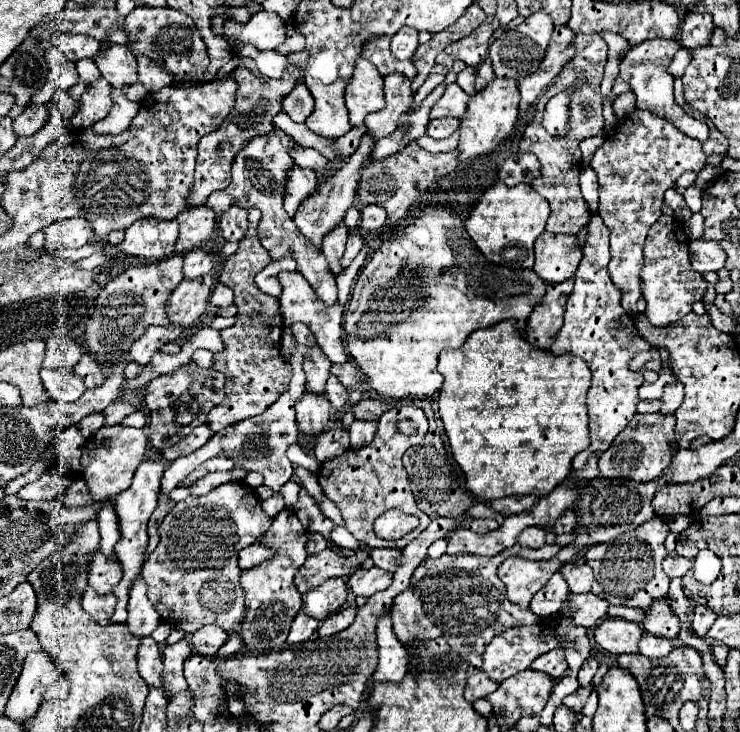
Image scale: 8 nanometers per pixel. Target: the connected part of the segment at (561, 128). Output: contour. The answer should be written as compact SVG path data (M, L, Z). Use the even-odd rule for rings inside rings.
M562 91L556 97L552 97L546 105L542 125L552 135L562 135L568 129L568 103L570 103L570 91Z

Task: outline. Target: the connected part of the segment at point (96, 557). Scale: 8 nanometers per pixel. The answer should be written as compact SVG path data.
M96 551L88 561L88 581L100 593L112 593L122 579L122 567L116 559L110 559Z

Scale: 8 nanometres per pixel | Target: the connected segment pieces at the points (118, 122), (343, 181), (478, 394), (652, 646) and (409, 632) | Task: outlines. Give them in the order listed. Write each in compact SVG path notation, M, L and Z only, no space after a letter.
M112 89L112 101L114 101L114 107L110 113L105 119L93 125L92 129L95 133L118 135L120 131L126 131L130 127L132 119L136 117L136 111L140 105L126 99L126 95L120 89Z
M368 133L362 137L362 143L360 147L356 149L356 153L346 161L346 165L338 171L334 171L332 177L324 179L318 183L316 191L298 207L296 215L294 215L294 223L296 227L302 231L302 235L306 239L310 239L312 245L316 247L322 247L322 239L328 231L332 231L340 221L344 221L344 213L352 207L352 201L354 201L354 195L358 191L358 183L360 183L360 169L362 165L370 159L372 155L372 149L374 149L374 143L376 139L372 139Z
M514 319L502 321L490 329L478 329L474 331L466 343L458 349L445 348L440 351L438 357L438 371L444 377L444 383L438 391L438 403L440 403L440 419L444 421L444 429L452 447L452 455L458 461L460 469L466 475L466 487L476 495L482 497L484 501L492 501L492 499L500 499L500 497L510 497L510 495L548 495L556 485L560 485L568 473L570 473L570 463L574 459L576 453L588 449L590 445L590 431L588 431L588 415L586 415L586 393L590 389L590 369L588 365L578 359L578 363L574 363L574 357L554 357L548 349L540 349L530 345L526 339L522 339L522 331L516 327Z
M646 635L640 639L640 653L654 659L654 657L666 657L672 649L676 647L674 641L664 639L664 637L656 637L656 635Z
M514 545L494 557L480 557L480 555L442 555L440 559L426 557L420 563L420 567L416 567L410 587L394 599L392 621L396 637L400 639L400 643L408 643L414 639L444 637L450 647L468 649L470 671L464 697L472 703L476 699L494 693L498 689L498 683L492 681L482 671L484 647L492 641L492 637L500 635L502 631L514 625L536 625L540 621L540 617L534 615L528 607L520 607L508 601L506 587L498 579L496 569L506 557L512 555L524 559L550 559L558 551L560 551L558 545L544 545L540 549Z

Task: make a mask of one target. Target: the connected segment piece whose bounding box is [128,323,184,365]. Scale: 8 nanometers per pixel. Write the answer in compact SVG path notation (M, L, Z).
M170 323L170 325L166 325L166 327L156 327L156 325L148 327L148 329L144 331L144 335L142 335L138 341L134 341L134 345L130 347L130 351L128 351L130 359L136 361L136 363L140 363L140 365L146 365L146 363L152 359L152 355L154 355L164 343L176 341L176 339L180 337L182 329L184 329L184 327L178 325L178 323Z

